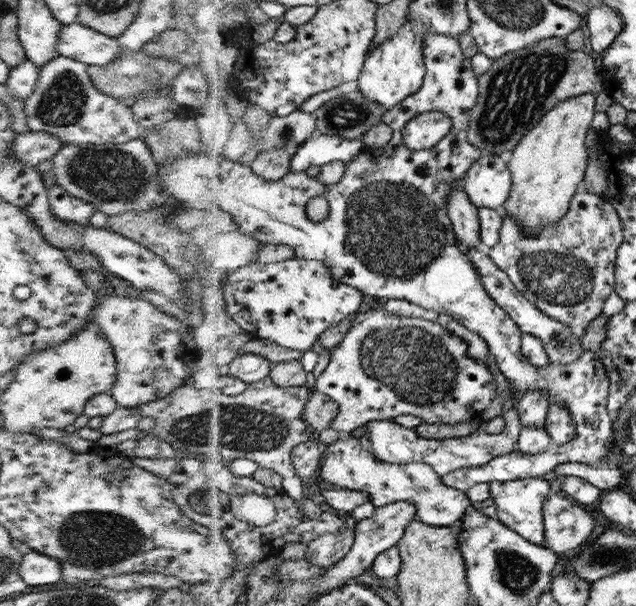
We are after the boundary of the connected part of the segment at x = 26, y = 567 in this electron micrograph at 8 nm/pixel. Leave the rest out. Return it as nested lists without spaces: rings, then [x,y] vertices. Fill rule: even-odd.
[[[24,549],[23,555],[20,578],[26,581],[29,589],[62,580],[62,566],[58,560],[34,550]]]

